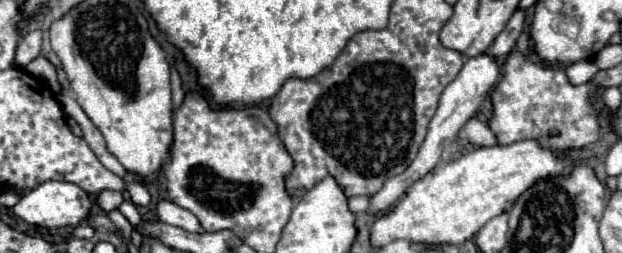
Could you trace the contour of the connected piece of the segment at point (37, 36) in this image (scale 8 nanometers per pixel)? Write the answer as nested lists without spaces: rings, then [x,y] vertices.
[[[40,29],[30,31],[18,43],[18,49],[16,49],[16,65],[18,67],[26,67],[40,53],[40,47],[42,47],[42,31]]]

